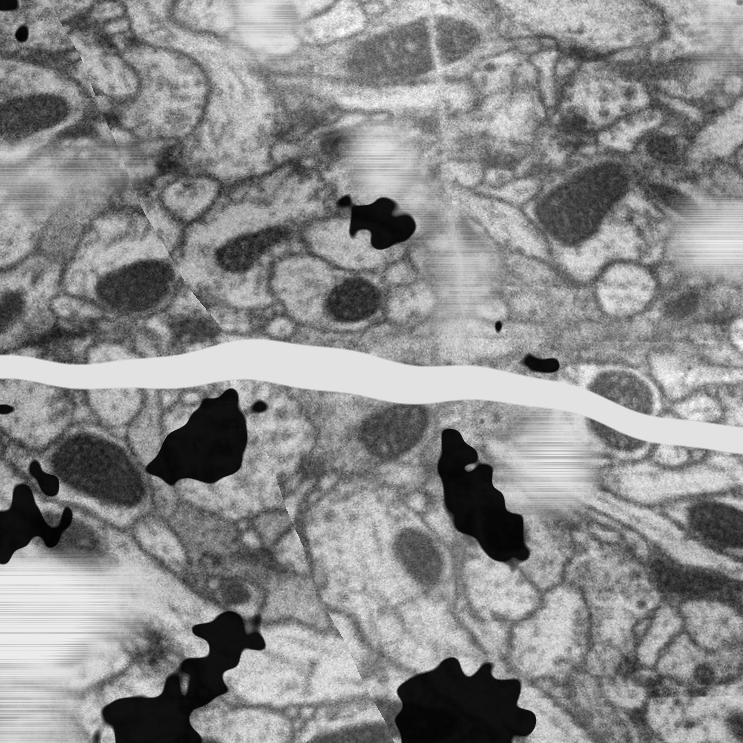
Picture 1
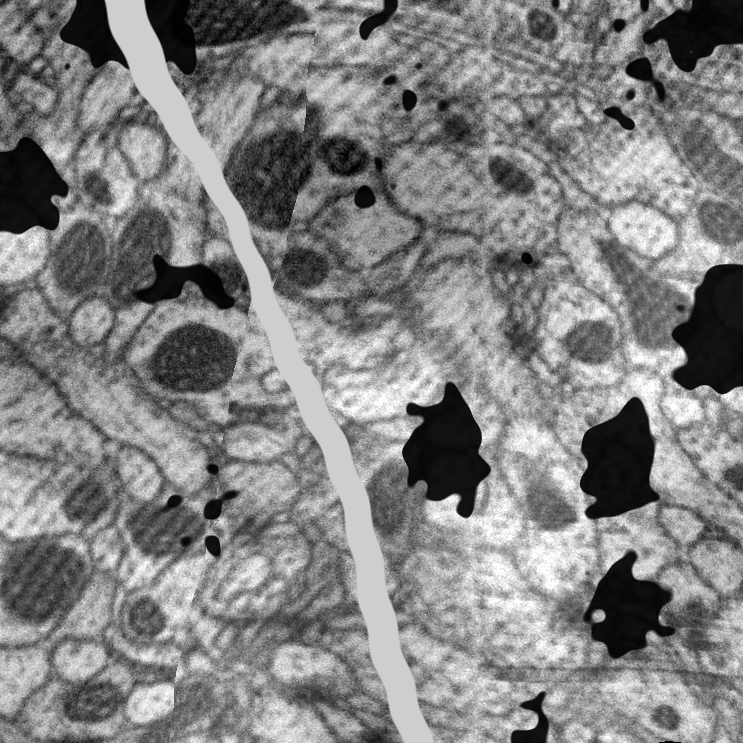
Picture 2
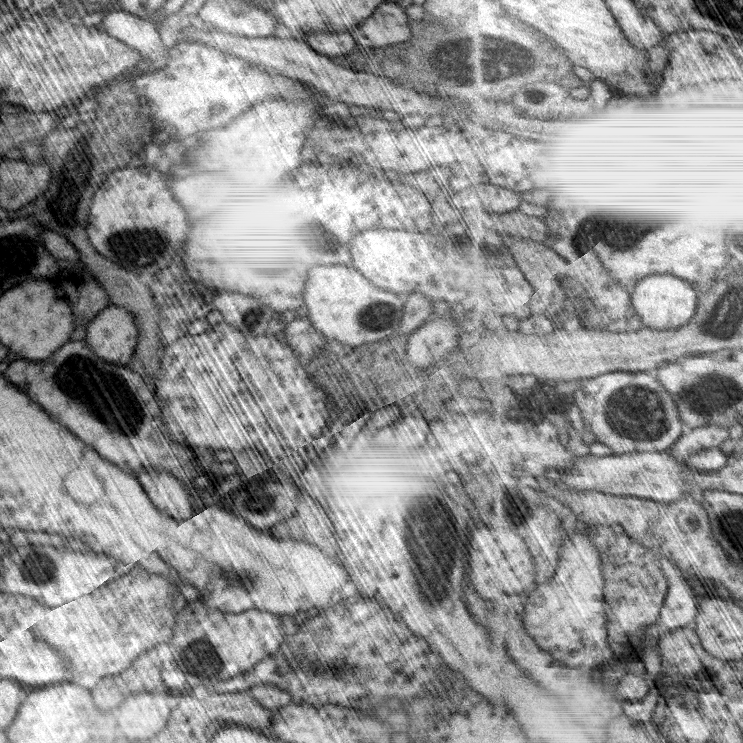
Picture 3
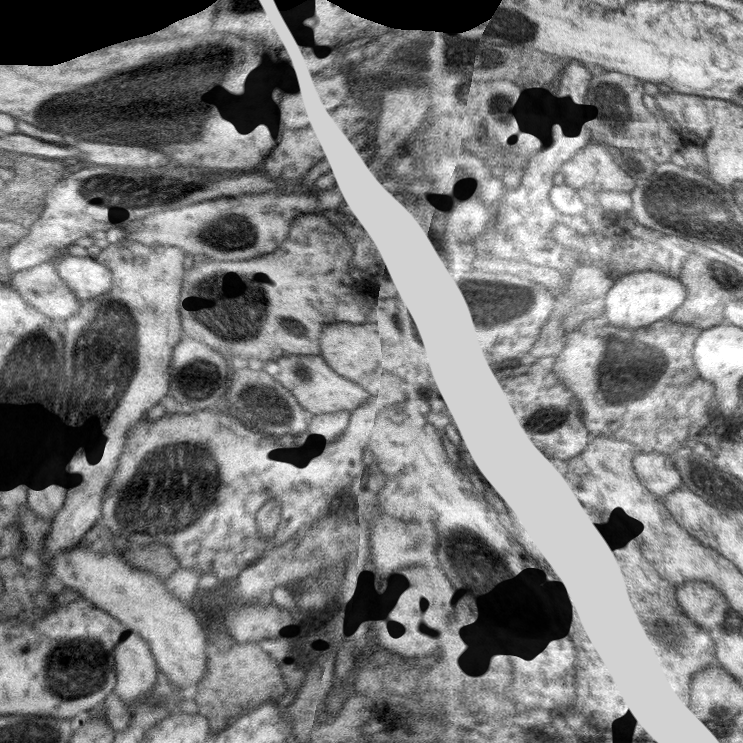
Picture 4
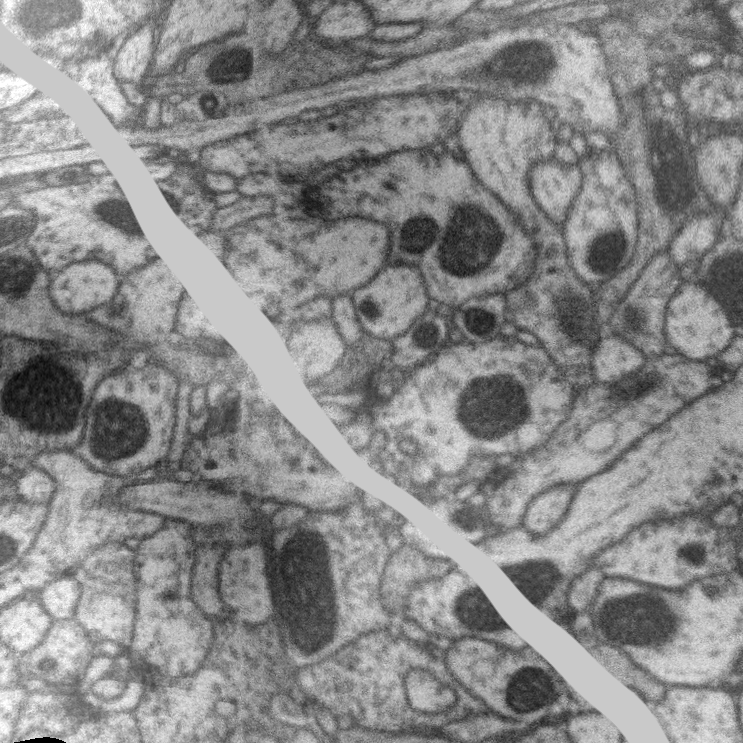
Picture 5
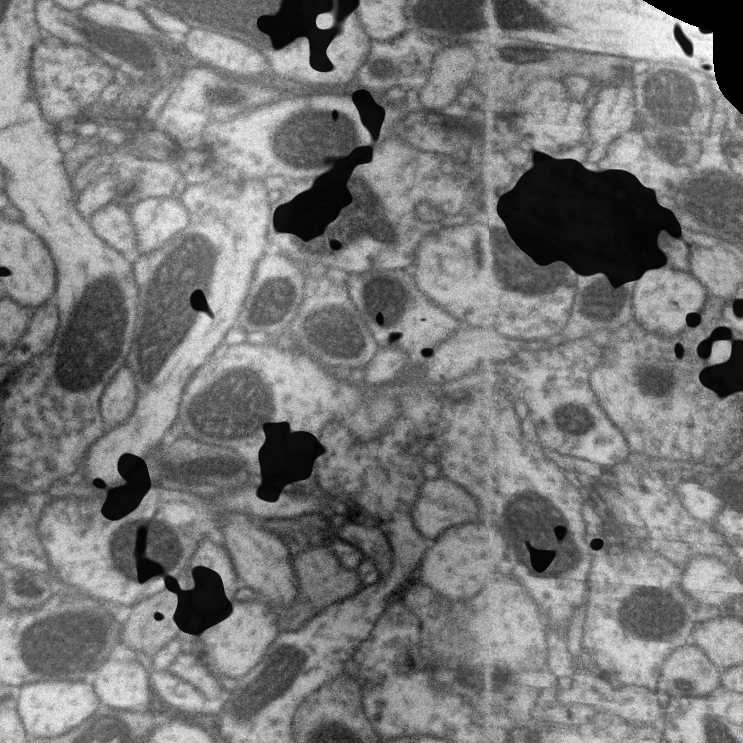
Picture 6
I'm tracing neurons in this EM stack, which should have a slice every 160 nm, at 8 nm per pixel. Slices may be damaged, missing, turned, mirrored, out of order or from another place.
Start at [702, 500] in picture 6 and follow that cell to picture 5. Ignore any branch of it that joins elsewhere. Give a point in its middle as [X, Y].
[33, 487]

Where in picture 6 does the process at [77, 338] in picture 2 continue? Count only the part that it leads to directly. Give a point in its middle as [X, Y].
[117, 401]

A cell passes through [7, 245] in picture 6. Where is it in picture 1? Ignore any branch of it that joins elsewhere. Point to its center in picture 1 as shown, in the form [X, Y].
[28, 404]

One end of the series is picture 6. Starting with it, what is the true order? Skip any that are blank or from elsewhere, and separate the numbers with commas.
6, 4, 2, 5, 3, 1

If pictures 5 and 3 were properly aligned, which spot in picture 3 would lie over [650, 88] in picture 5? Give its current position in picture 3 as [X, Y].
[83, 127]

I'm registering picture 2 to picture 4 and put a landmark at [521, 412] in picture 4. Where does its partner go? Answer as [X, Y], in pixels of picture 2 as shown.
[552, 324]

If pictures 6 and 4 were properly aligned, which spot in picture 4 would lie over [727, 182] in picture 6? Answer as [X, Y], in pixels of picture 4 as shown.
[685, 185]

